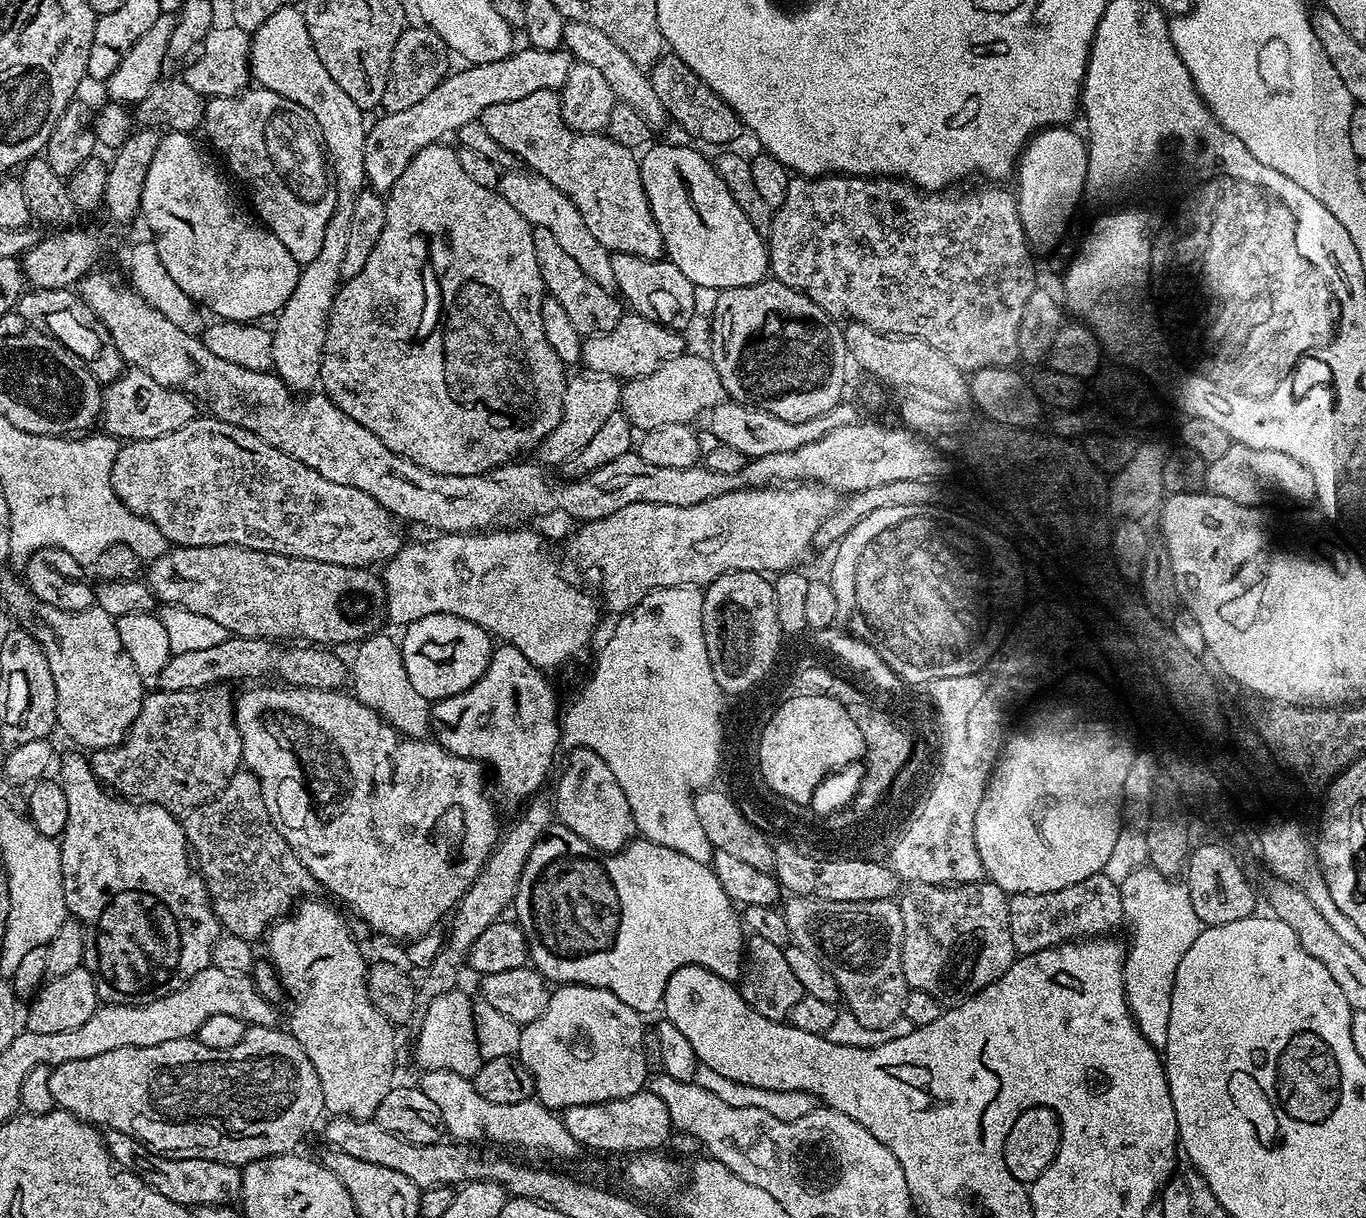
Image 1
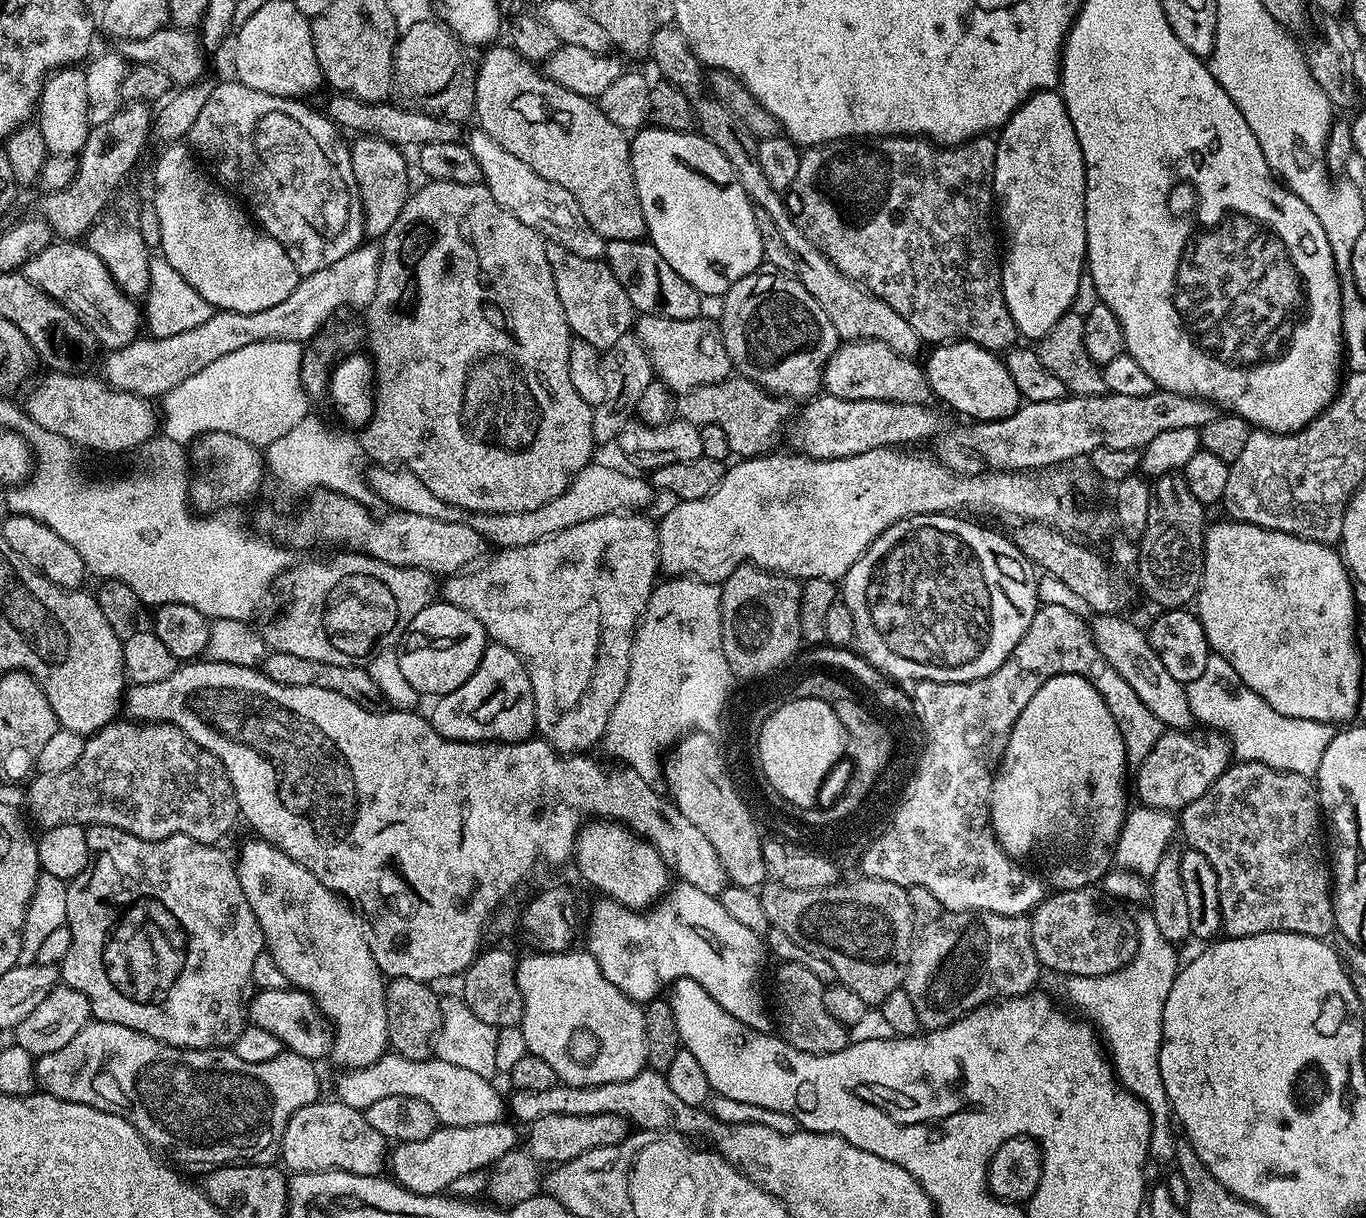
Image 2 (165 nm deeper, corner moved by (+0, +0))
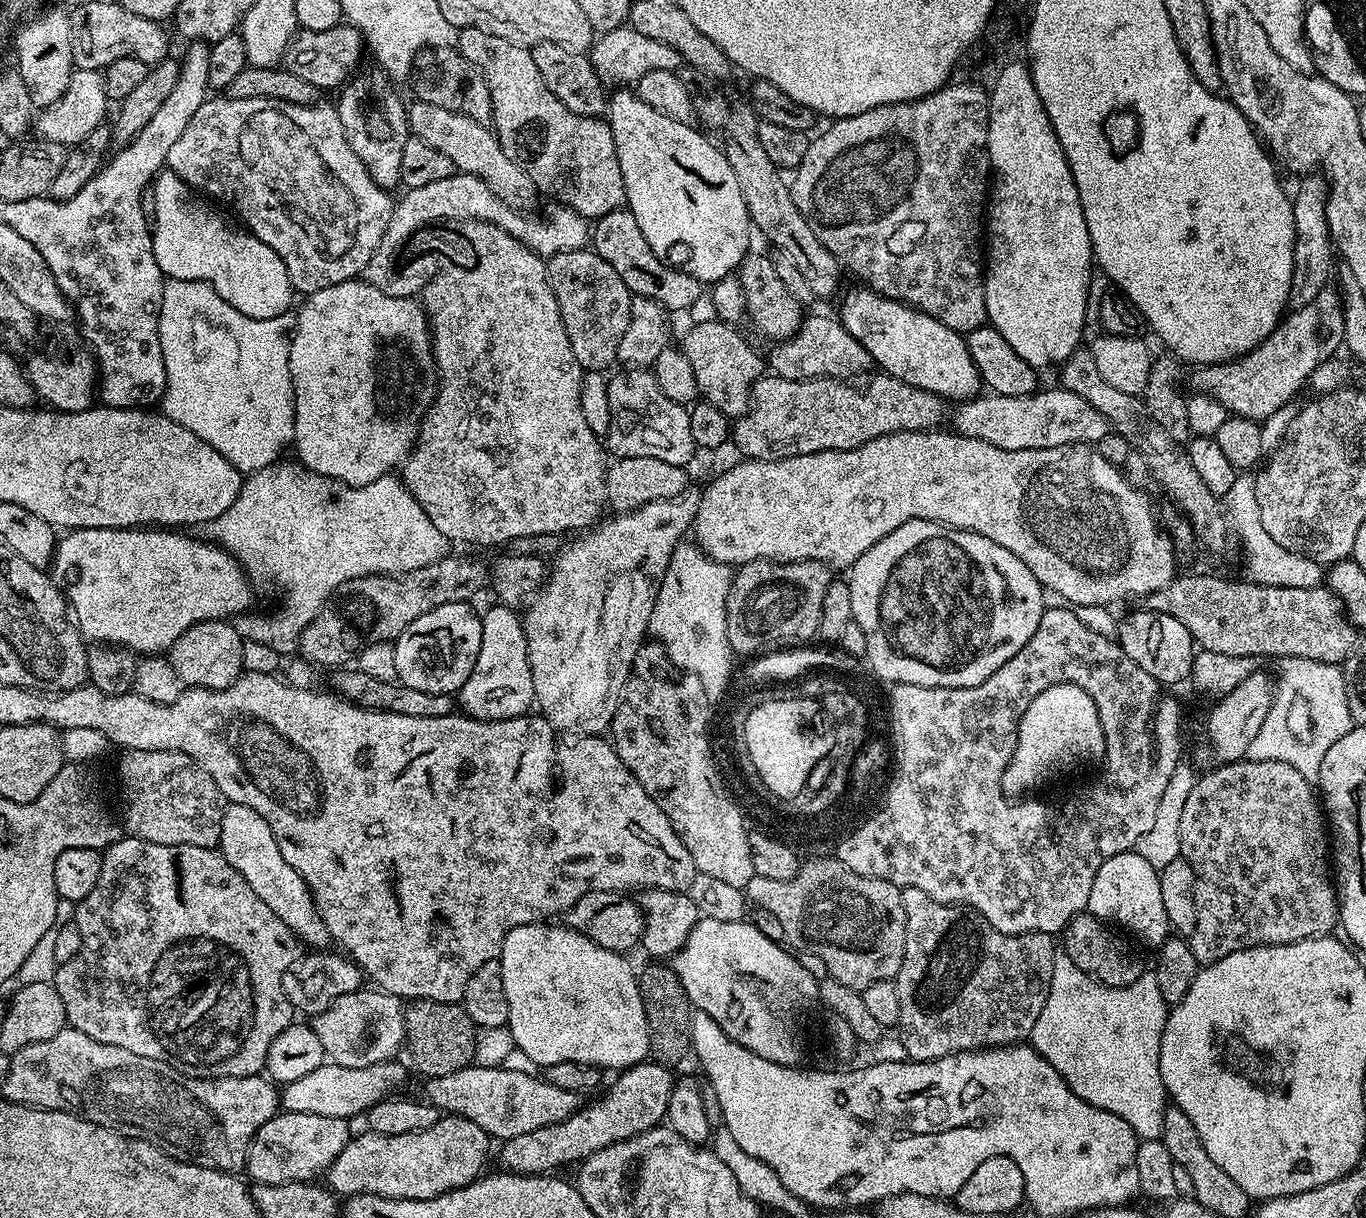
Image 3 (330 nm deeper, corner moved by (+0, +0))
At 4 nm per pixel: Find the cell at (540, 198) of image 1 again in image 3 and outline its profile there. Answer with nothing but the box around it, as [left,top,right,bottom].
[408,99,538,210]

